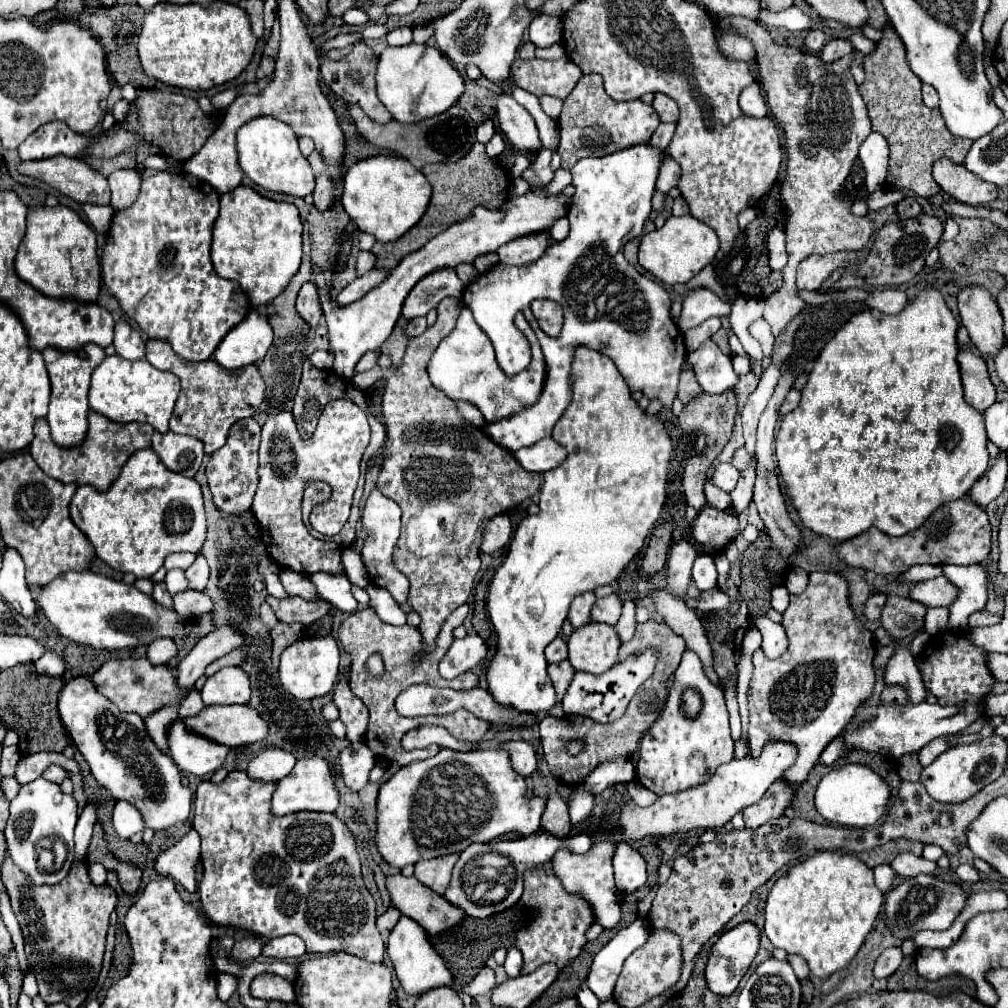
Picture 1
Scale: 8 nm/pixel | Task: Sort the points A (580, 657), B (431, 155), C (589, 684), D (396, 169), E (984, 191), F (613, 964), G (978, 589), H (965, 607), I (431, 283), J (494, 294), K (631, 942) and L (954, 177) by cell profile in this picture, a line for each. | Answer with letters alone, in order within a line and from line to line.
A
B
C
D
E L
F K
G H
I
J

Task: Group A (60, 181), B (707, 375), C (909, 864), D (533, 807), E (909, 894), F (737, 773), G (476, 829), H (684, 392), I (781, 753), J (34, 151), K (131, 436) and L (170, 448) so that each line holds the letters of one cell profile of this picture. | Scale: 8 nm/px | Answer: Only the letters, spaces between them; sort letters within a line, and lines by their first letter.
A
B
C
D G
E
F I
H
J
K
L

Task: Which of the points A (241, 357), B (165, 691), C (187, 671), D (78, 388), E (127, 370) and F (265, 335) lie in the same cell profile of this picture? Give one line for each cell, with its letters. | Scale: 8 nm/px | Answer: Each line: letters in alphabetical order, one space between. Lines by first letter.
A F
B
C
D
E

